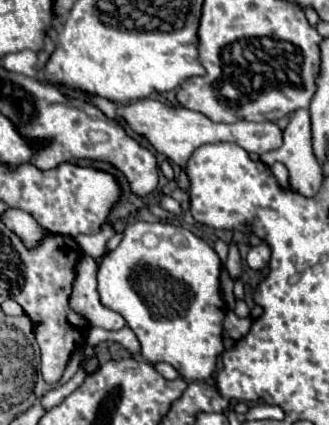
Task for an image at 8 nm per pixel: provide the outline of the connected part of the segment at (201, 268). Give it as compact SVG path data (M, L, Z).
M135 221L125 227L123 239L115 251L105 255L97 273L97 293L107 309L117 311L127 327L137 335L141 353L149 363L171 363L185 381L205 381L217 367L217 355L223 351L223 319L227 303L221 297L221 259L191 231L171 223Z

